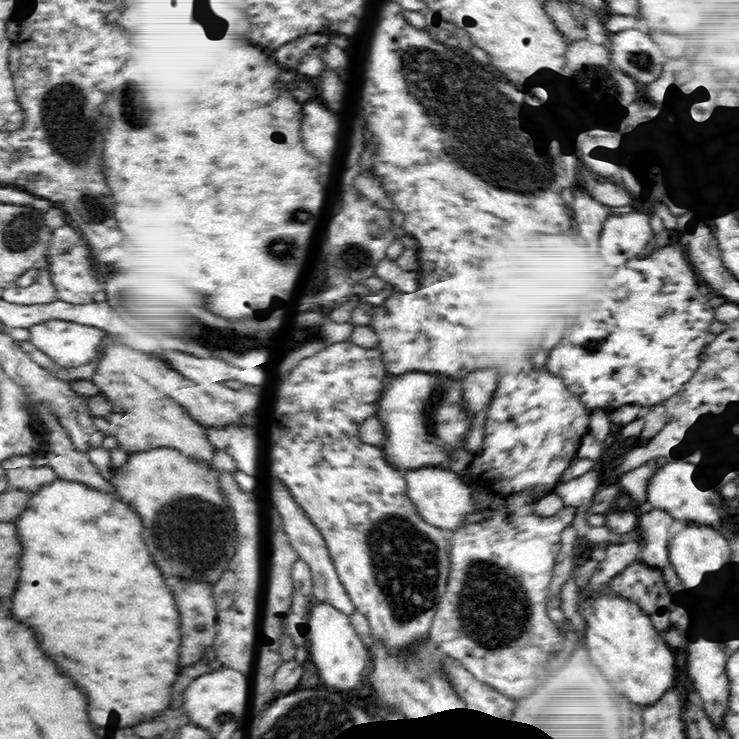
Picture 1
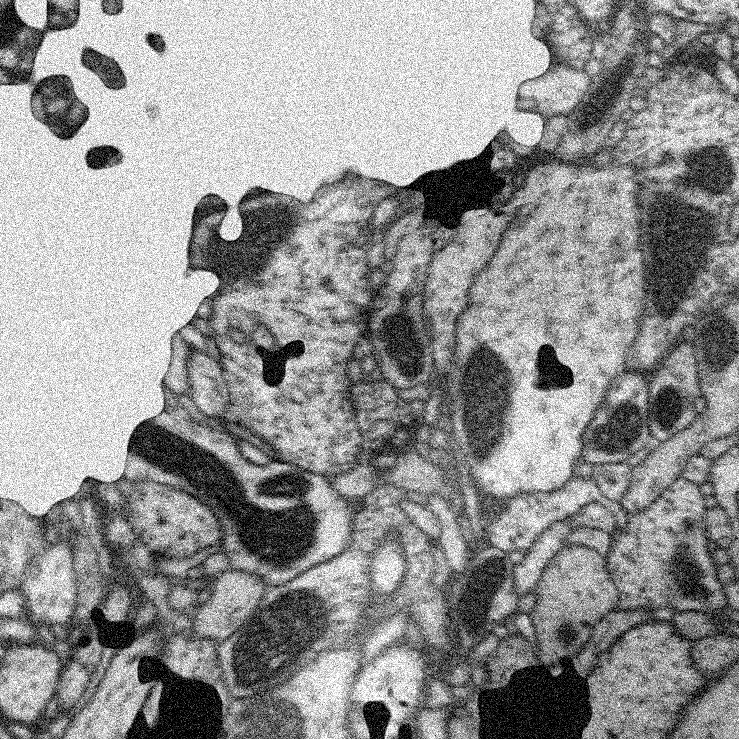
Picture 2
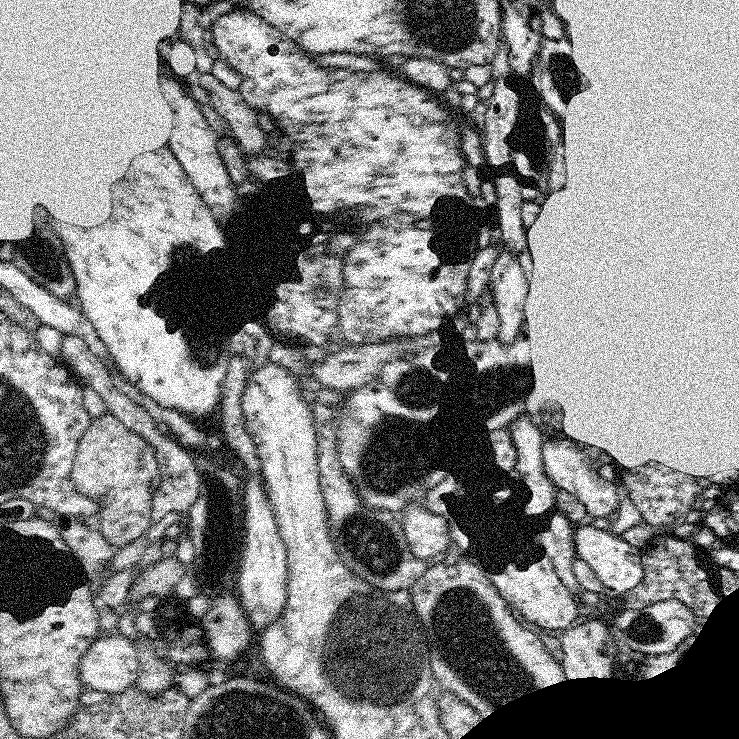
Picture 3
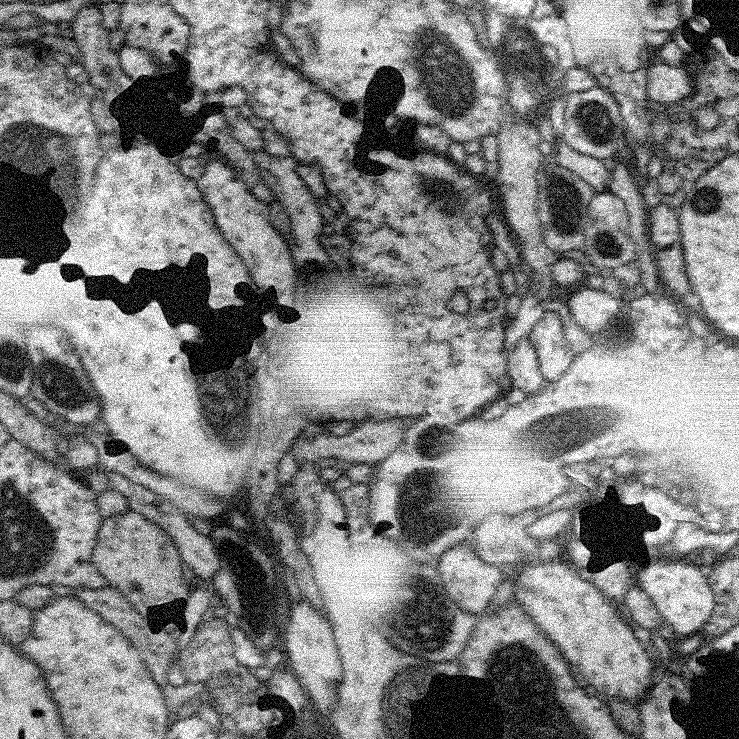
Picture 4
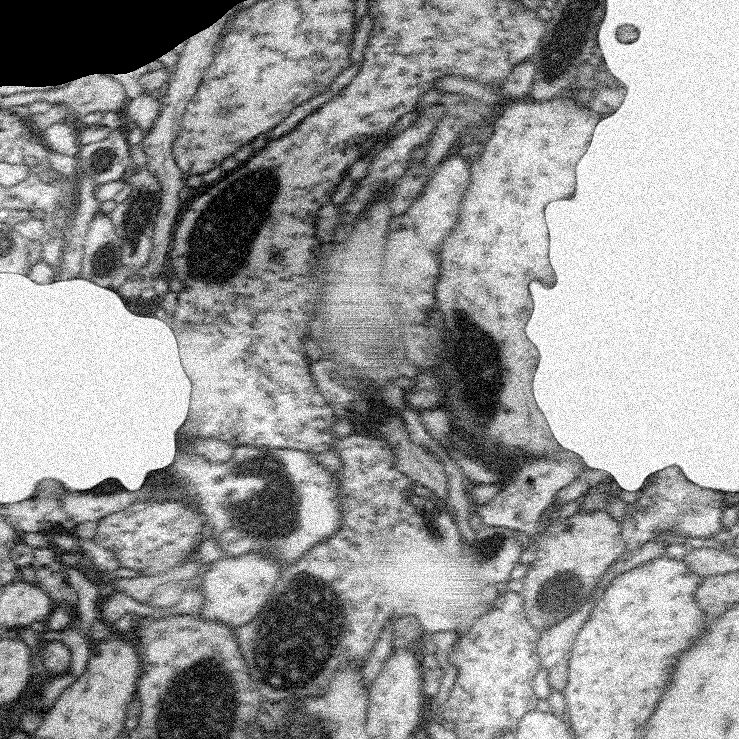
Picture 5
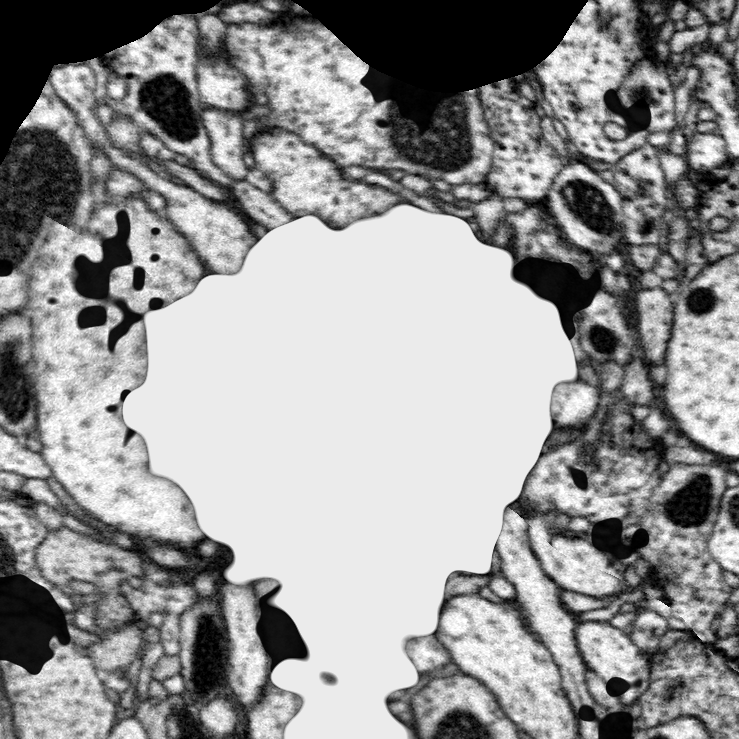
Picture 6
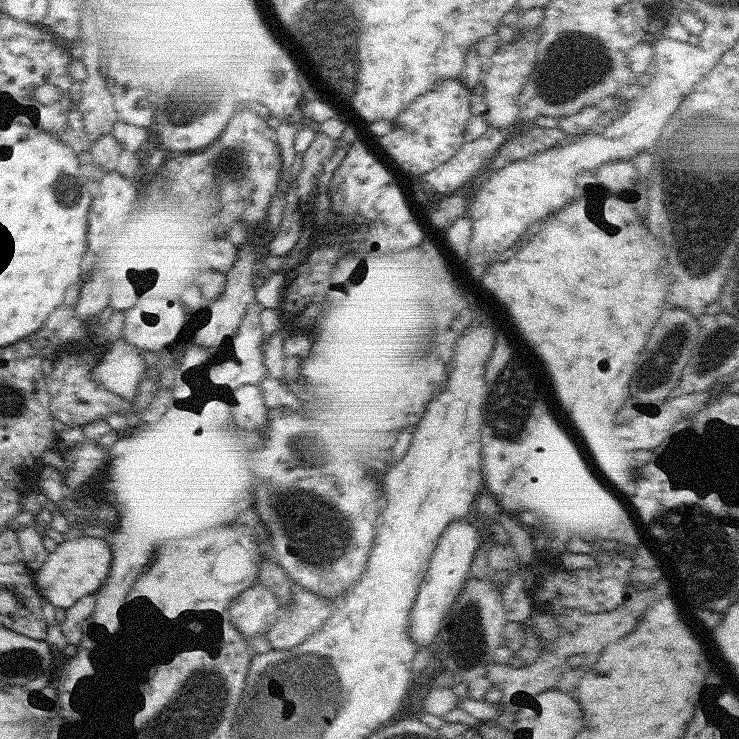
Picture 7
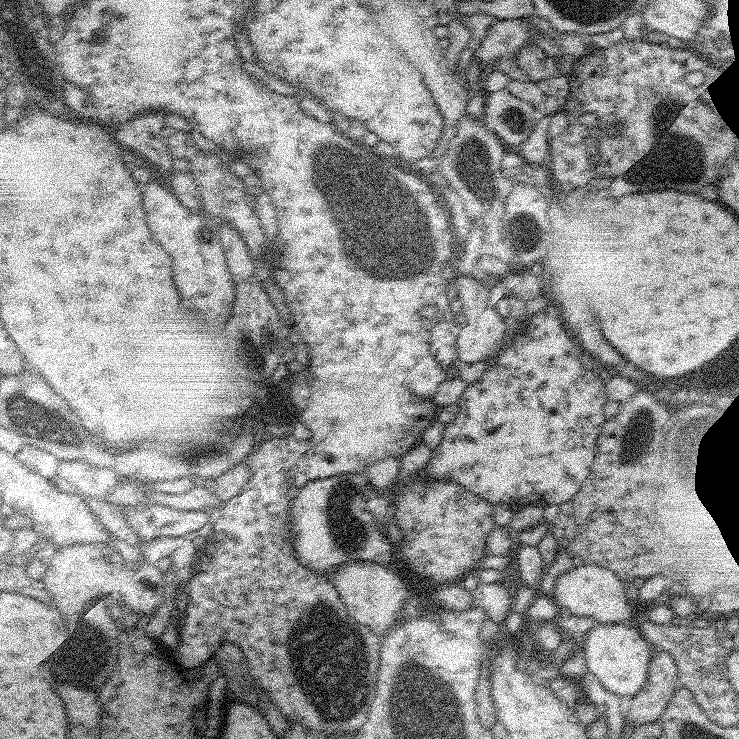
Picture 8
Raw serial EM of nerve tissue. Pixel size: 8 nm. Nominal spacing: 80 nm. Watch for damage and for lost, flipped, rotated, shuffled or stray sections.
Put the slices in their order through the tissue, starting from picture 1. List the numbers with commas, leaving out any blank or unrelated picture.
1, 8, 5, 2, 4, 3, 6, 7

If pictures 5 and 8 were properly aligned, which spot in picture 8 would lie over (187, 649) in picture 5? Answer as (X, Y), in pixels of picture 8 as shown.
(429, 657)

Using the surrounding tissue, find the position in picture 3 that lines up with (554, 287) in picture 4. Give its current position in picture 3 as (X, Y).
(523, 221)

